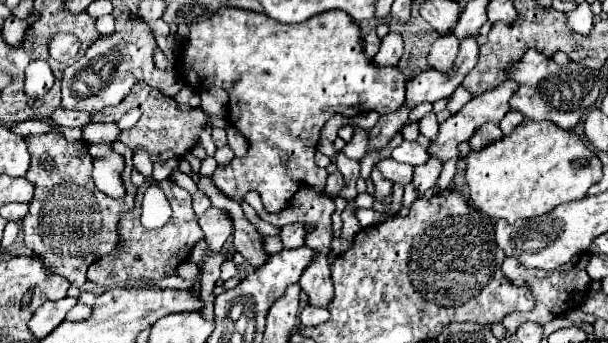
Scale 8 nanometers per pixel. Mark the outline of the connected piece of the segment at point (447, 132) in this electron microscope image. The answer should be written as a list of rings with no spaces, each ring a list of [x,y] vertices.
[[[502,82],[500,86],[496,86],[496,88],[480,94],[476,98],[472,98],[460,112],[452,114],[446,122],[440,124],[440,130],[438,130],[436,140],[430,140],[430,144],[428,144],[428,154],[430,156],[436,156],[440,162],[446,162],[450,158],[456,158],[458,156],[458,144],[470,140],[470,136],[474,134],[474,130],[478,126],[482,126],[484,122],[496,122],[498,124],[504,118],[504,114],[510,110],[508,100],[516,92],[516,88],[518,86],[514,82]]]

